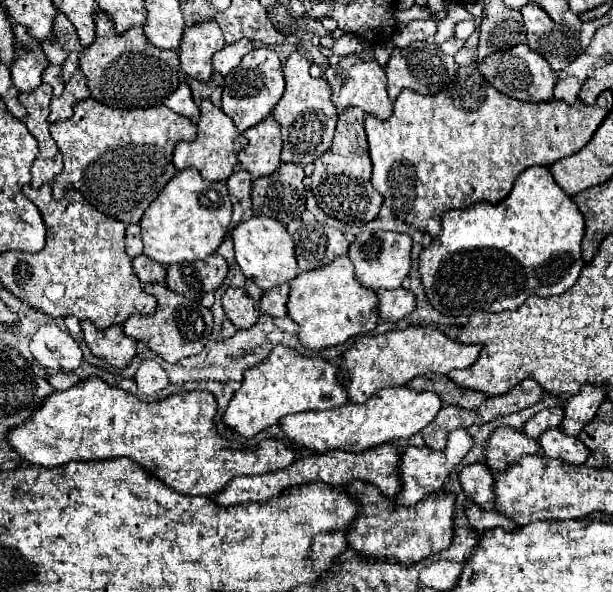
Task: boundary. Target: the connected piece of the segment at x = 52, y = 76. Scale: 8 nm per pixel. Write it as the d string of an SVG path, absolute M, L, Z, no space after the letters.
M48 66L48 68L42 72L42 80L54 88L54 96L60 96L60 94L62 94L62 90L64 90L62 66Z

